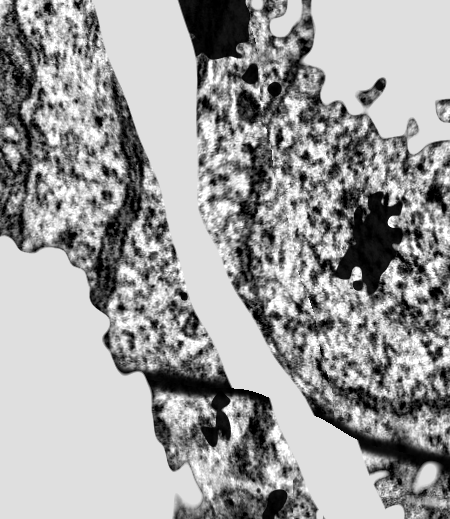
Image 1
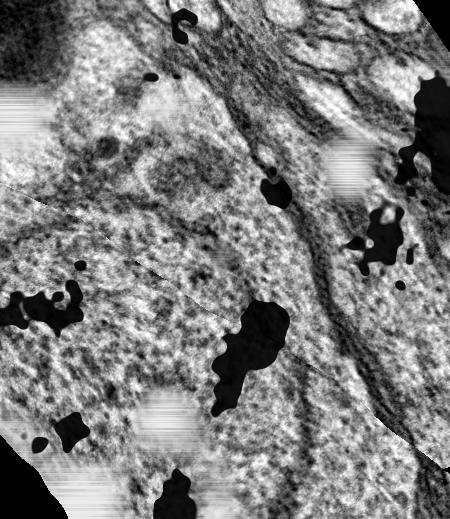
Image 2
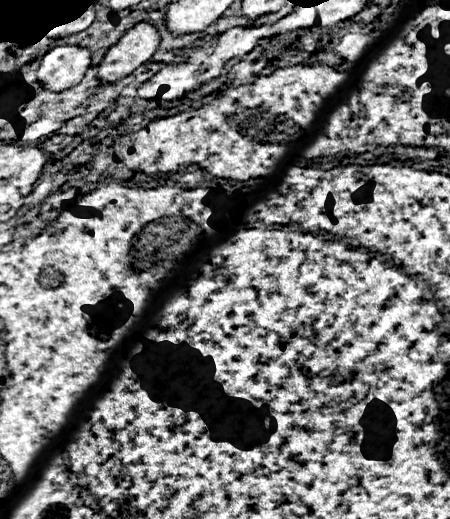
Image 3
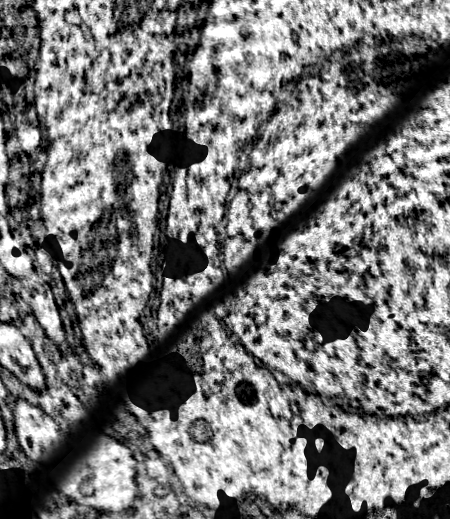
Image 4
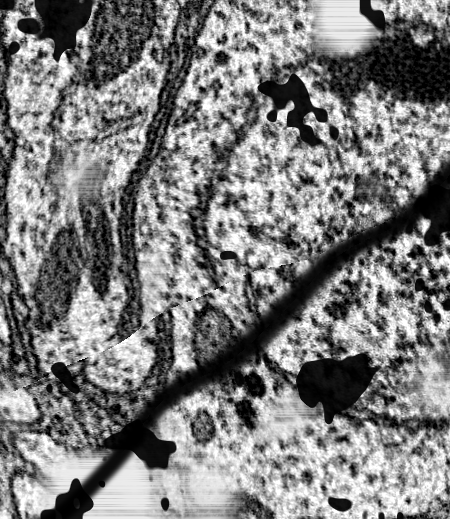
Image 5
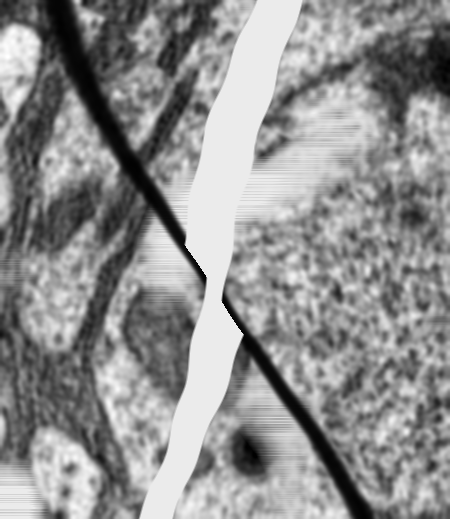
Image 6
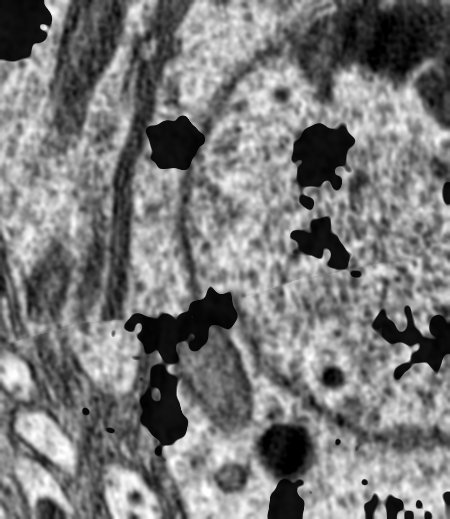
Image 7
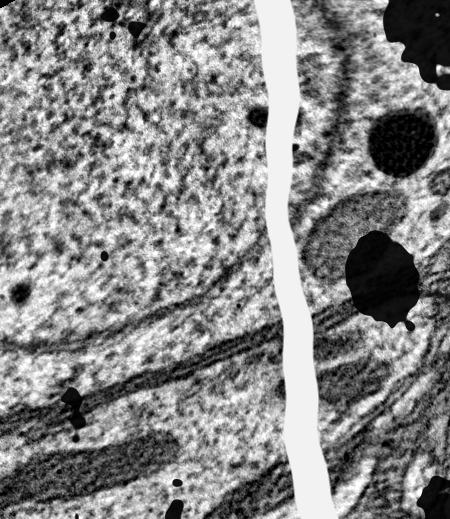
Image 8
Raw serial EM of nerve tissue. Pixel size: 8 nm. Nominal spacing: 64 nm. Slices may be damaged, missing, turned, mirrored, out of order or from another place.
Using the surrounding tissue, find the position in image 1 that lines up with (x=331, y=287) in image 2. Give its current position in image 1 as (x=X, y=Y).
(x=129, y=196)

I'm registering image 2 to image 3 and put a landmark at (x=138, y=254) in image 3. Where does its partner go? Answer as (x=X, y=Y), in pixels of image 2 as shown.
(x=183, y=144)

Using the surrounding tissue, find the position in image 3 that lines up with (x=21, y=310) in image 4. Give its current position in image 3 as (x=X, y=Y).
(x=180, y=49)

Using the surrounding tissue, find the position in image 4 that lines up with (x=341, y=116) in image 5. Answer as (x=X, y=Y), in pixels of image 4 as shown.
(x=354, y=117)

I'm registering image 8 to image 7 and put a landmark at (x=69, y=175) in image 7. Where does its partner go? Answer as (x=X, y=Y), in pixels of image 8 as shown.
(x=196, y=423)

